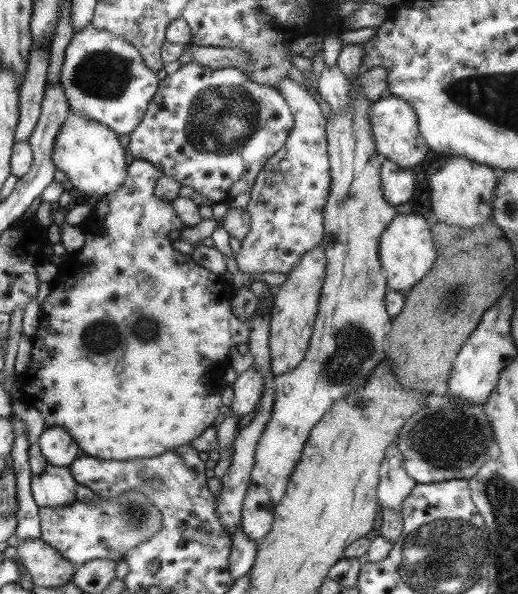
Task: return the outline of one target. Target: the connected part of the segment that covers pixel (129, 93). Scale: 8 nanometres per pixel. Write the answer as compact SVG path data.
M88 22L83 30L73 35L66 46L59 78L62 91L68 102L69 111L73 114L84 114L91 120L102 123L117 135L129 135L142 121L148 104L158 88L159 80L155 72L146 68L144 60L134 47L106 32L96 31L91 26Z

